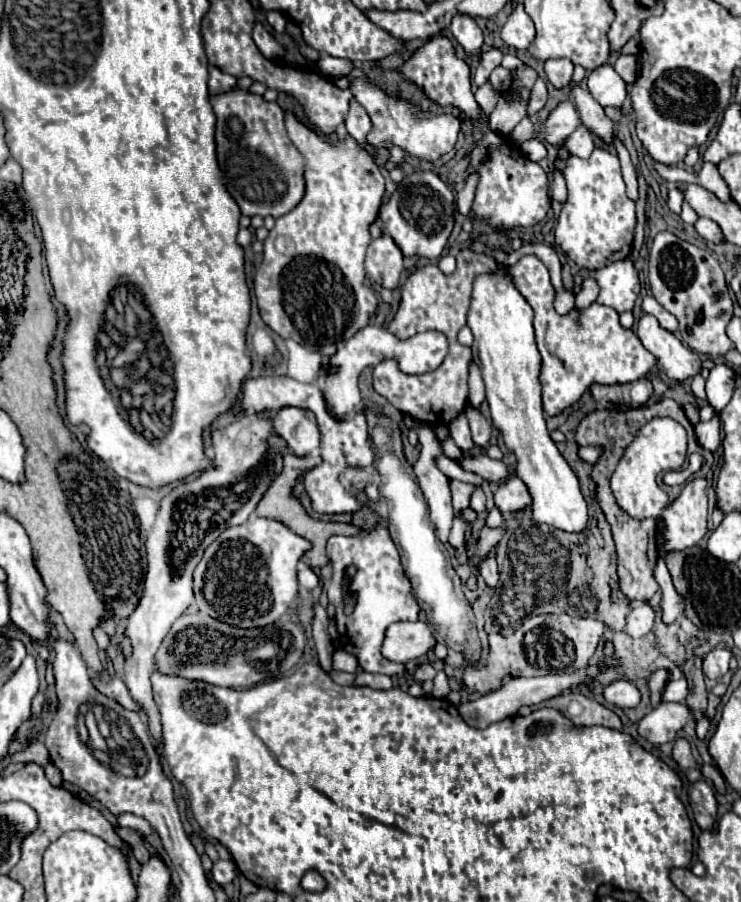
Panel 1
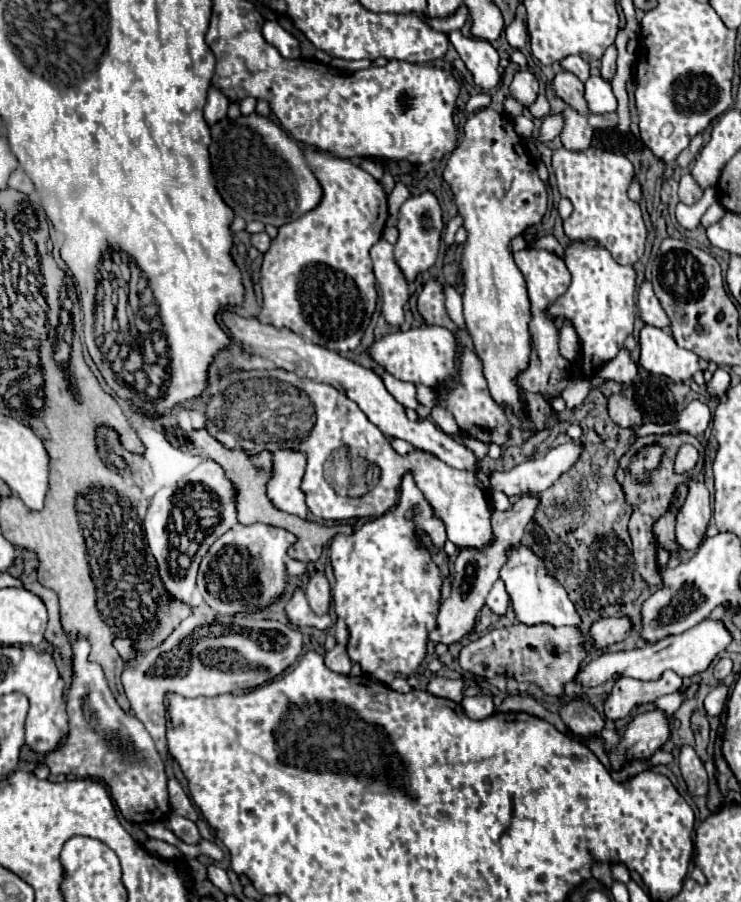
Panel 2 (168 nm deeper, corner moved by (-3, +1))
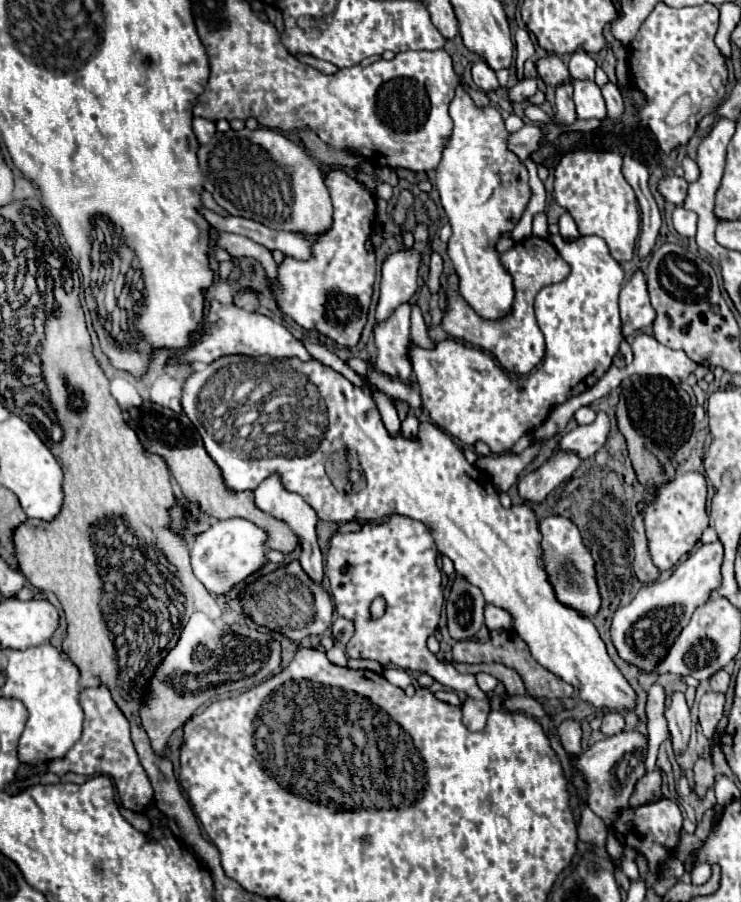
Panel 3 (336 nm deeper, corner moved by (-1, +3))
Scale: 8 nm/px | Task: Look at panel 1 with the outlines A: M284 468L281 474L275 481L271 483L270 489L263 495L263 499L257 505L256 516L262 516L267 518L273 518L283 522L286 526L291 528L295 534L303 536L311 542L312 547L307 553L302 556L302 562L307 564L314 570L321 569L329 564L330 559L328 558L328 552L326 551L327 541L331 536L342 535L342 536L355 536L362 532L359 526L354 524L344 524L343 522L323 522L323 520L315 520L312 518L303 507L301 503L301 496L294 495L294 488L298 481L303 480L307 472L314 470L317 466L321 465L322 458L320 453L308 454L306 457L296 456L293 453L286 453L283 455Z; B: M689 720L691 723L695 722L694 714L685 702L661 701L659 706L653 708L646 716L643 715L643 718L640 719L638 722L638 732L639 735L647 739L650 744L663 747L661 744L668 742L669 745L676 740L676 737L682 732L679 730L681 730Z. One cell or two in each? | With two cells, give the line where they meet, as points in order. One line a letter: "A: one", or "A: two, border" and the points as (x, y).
A: one
B: one

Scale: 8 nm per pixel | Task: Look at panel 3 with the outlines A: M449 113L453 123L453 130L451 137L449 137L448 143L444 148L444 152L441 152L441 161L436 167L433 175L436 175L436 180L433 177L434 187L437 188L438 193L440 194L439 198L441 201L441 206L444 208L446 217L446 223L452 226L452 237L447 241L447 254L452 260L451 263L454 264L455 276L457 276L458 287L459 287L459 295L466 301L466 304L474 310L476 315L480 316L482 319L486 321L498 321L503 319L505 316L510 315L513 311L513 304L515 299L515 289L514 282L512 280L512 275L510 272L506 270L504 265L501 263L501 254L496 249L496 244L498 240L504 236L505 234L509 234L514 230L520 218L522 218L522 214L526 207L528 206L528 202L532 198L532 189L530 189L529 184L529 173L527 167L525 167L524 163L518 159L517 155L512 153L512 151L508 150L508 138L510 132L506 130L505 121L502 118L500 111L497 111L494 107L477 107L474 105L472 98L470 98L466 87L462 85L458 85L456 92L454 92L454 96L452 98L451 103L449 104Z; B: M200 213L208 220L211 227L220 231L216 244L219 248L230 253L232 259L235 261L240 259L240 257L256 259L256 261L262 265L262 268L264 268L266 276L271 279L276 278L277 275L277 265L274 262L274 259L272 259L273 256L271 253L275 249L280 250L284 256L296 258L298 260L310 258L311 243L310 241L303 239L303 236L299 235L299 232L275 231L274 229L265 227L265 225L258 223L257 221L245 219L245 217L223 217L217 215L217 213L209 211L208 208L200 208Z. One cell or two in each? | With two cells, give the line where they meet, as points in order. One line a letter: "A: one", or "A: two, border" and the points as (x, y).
A: one
B: two, border (220, 232), (232, 232), (247, 236), (263, 244), (271, 251)

